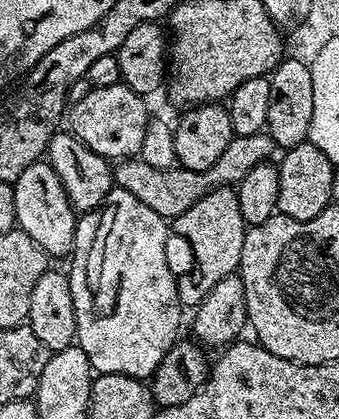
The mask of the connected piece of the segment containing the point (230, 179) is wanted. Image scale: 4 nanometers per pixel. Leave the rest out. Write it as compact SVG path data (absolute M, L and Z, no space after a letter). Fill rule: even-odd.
M267 131L233 136L230 146L226 146L226 150L222 150L218 162L214 162L214 166L210 166L206 170L199 172L179 166L155 168L144 160L133 158L119 161L115 165L114 184L115 187L134 194L134 198L138 198L138 202L146 202L146 206L150 206L150 210L154 210L154 214L165 218L175 218L186 214L186 210L190 210L190 206L194 206L194 202L198 202L198 198L205 196L211 188L239 184L242 178L246 178L246 174L250 174L250 170L254 170L254 166L271 161L273 159L272 152L274 153L274 145Z

